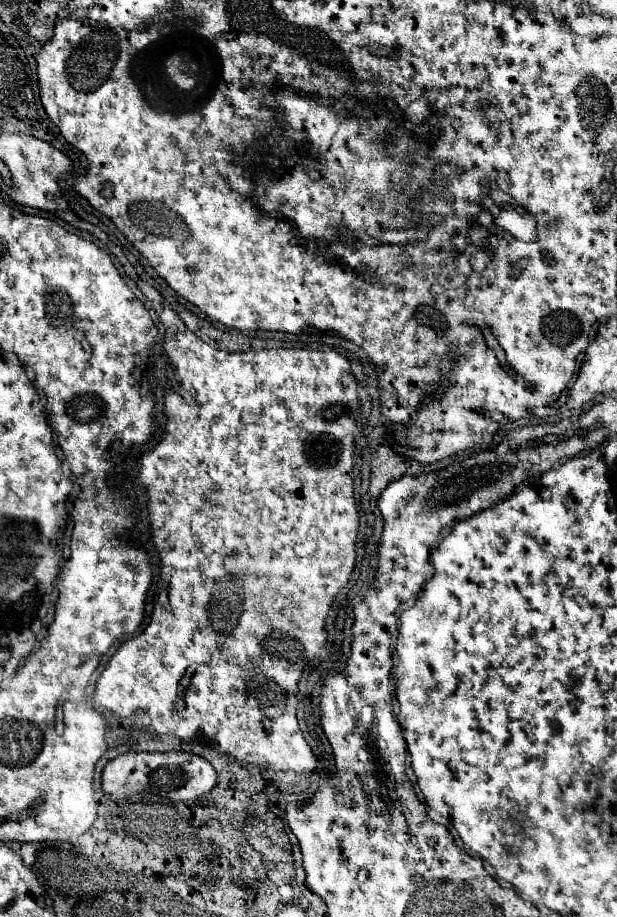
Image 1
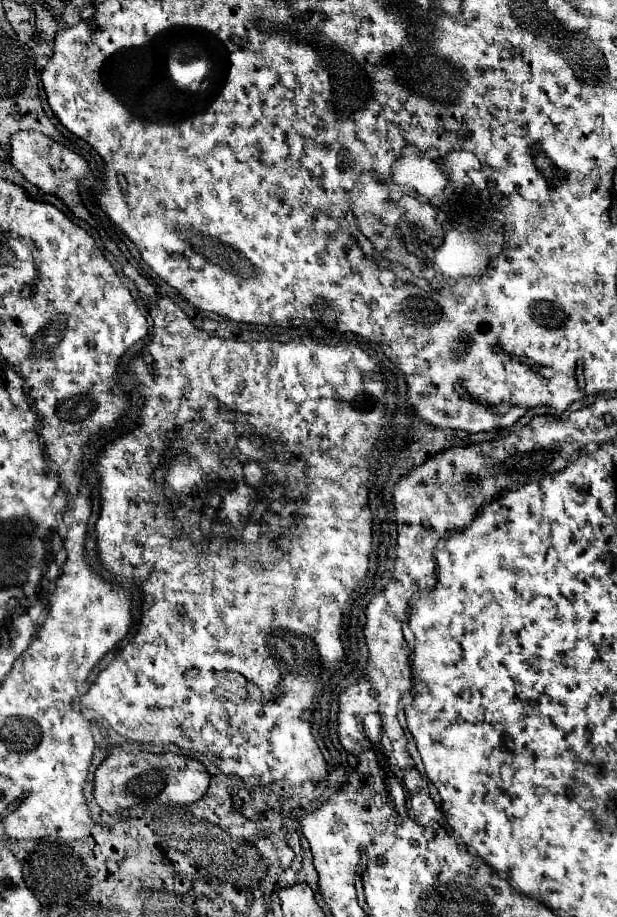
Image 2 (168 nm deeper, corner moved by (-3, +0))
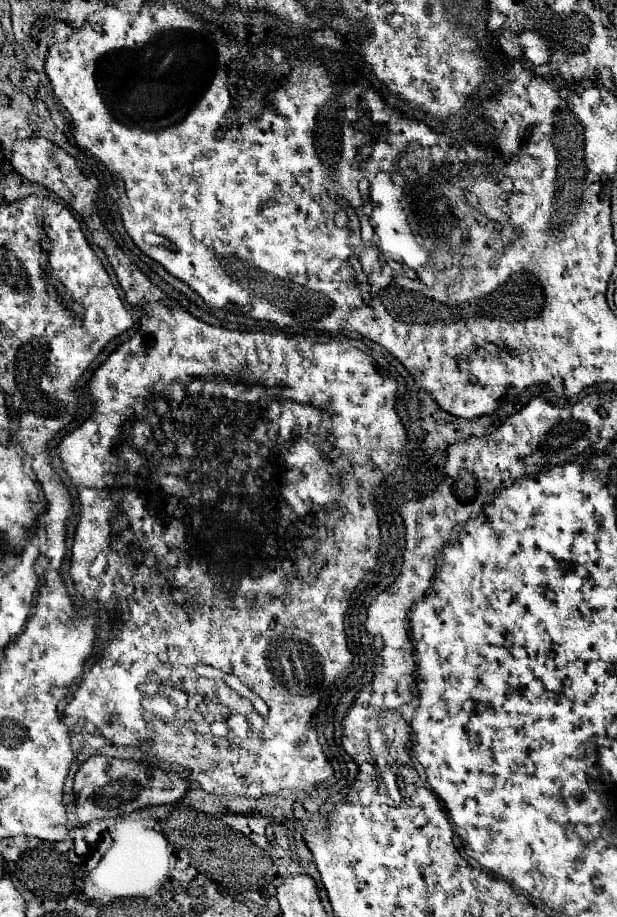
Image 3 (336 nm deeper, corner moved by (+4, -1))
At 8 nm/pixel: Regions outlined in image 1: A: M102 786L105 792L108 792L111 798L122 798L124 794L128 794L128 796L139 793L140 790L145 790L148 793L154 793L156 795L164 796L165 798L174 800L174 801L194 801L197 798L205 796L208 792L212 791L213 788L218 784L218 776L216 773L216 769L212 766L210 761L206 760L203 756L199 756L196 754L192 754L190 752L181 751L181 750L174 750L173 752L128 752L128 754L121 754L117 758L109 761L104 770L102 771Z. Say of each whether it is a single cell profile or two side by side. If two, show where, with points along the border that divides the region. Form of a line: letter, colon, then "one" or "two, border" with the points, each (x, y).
A: one

